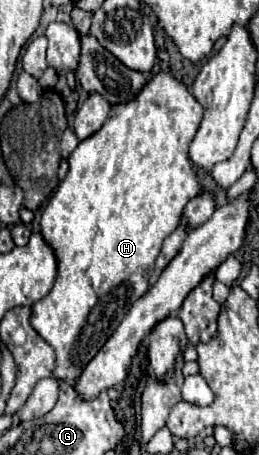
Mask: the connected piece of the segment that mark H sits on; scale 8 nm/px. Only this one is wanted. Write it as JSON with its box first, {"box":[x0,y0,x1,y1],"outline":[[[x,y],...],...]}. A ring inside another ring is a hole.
{"box":[31,70,203,384],"outline":[[[161,70],[159,74],[155,74],[153,78],[149,78],[145,82],[145,86],[135,94],[135,98],[131,102],[113,104],[107,122],[93,136],[81,140],[79,146],[69,156],[69,172],[63,178],[63,182],[59,184],[57,192],[53,194],[53,198],[49,200],[49,204],[43,210],[43,216],[41,216],[41,234],[47,240],[47,244],[53,248],[53,252],[55,252],[55,256],[59,260],[59,272],[57,272],[57,280],[55,280],[55,286],[51,288],[51,292],[43,300],[33,304],[33,318],[31,318],[31,326],[37,330],[37,334],[41,338],[45,338],[53,346],[53,350],[57,354],[57,366],[55,366],[53,376],[57,376],[59,380],[63,380],[67,384],[73,384],[77,380],[77,376],[81,374],[81,368],[85,368],[85,364],[99,352],[99,348],[107,342],[107,338],[113,334],[117,324],[125,318],[129,308],[149,290],[149,276],[153,274],[155,258],[161,252],[163,240],[181,224],[181,216],[183,216],[185,204],[193,196],[197,196],[199,190],[201,190],[201,182],[199,182],[197,170],[195,170],[195,166],[193,166],[193,162],[191,162],[191,158],[187,154],[187,148],[189,148],[193,136],[197,134],[201,118],[203,118],[203,106],[191,94],[191,90],[181,80],[177,80],[171,74],[171,70]],[[117,286],[121,286],[121,298],[115,300],[113,292],[115,292]]]}

